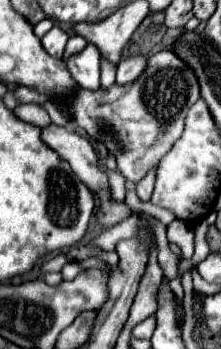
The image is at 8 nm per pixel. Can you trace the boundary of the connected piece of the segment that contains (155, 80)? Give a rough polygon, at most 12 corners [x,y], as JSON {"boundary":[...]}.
{"boundary":[[161,50],[127,86],[79,88],[71,122],[137,184],[183,134],[199,82]]}

